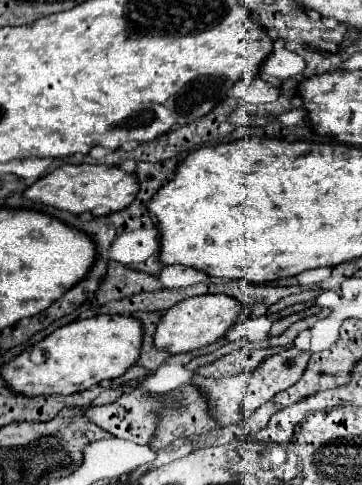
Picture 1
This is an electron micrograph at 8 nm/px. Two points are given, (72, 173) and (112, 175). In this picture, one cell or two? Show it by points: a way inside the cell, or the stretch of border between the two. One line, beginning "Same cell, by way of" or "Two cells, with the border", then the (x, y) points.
Same cell, by way of (92, 176)

